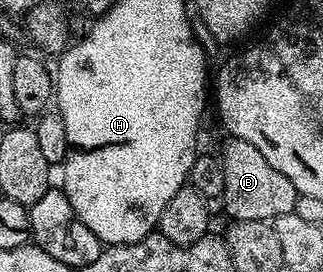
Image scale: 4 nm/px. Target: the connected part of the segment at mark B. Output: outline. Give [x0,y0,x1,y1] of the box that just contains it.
[220,138,300,221]

